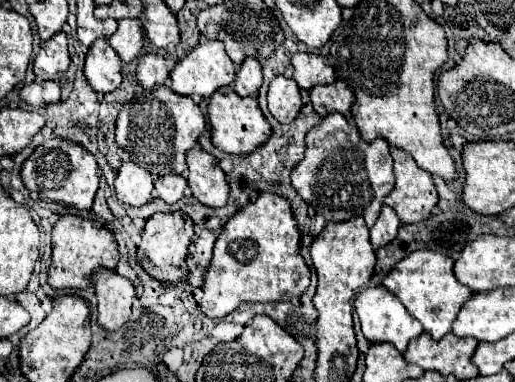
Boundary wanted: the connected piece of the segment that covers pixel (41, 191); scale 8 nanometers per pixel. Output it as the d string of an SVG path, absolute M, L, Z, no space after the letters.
M47 138L25 160L21 168L21 178L25 186L45 202L59 202L77 210L91 210L95 192L99 188L99 166L95 162L95 156L87 152L81 144L71 140Z

